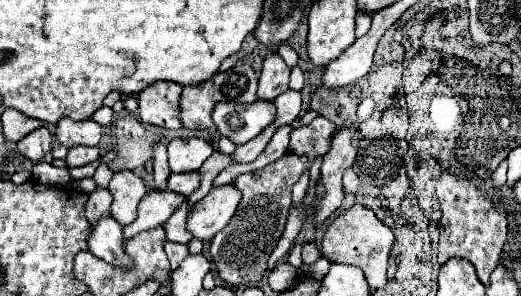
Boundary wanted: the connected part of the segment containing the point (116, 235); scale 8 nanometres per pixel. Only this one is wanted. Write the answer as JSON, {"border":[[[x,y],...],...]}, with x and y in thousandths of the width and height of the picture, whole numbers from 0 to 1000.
{"border":[[[200,733],[180,774],[169,807],[173,855],[200,875],[203,889],[219,902],[253,902],[250,868],[238,848],[238,794],[234,794],[234,760],[219,733]]]}

